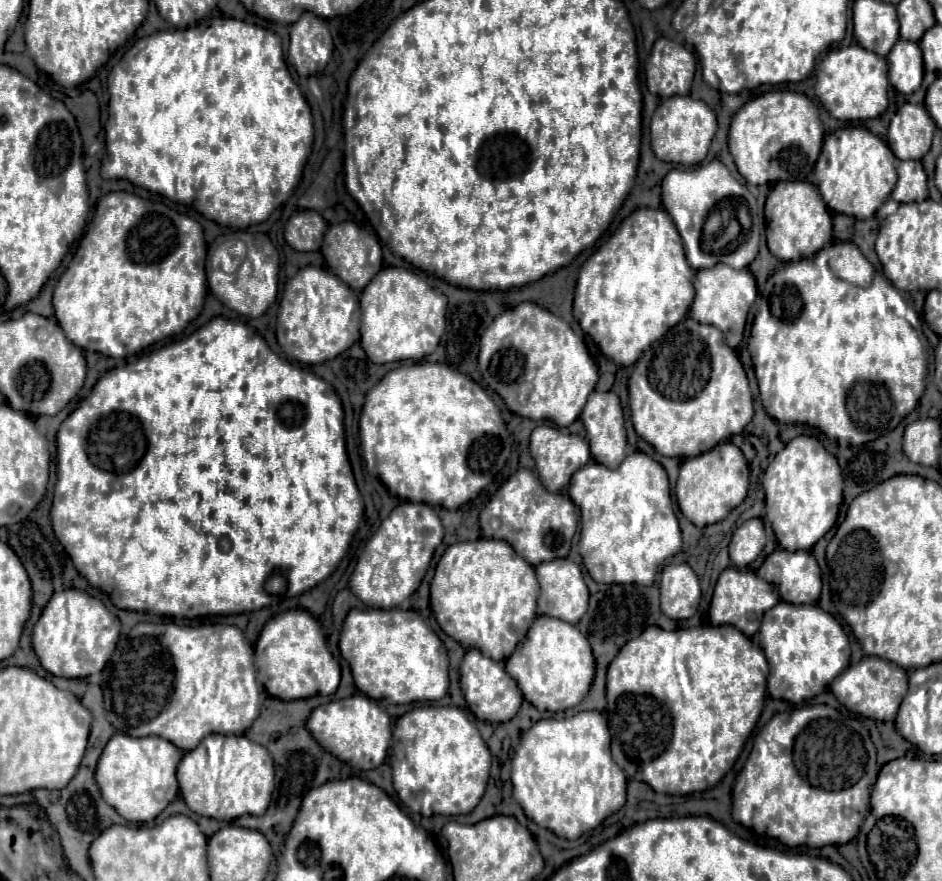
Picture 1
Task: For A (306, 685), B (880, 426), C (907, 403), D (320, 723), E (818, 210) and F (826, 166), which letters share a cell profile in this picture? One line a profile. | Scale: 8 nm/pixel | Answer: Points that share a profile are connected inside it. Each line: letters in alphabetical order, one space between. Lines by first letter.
A
B C
D
E
F

